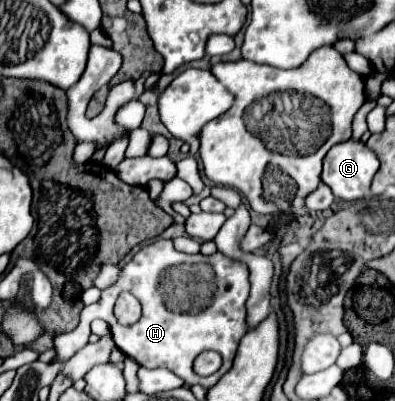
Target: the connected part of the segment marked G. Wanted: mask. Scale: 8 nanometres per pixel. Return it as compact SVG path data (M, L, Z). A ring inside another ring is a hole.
M355 140L333 146L323 160L321 180L341 200L361 200L369 194L371 180L379 170L377 156Z

